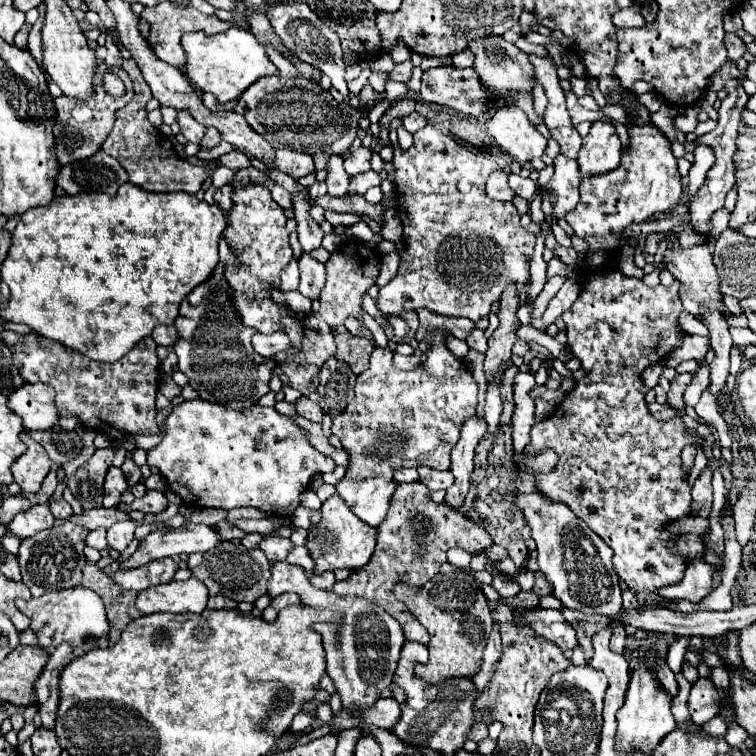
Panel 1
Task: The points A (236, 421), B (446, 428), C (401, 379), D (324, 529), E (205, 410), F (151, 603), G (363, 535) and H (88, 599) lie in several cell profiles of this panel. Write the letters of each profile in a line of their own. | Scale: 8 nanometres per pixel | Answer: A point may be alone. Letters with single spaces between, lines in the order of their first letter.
A E
B C
D G
F
H

